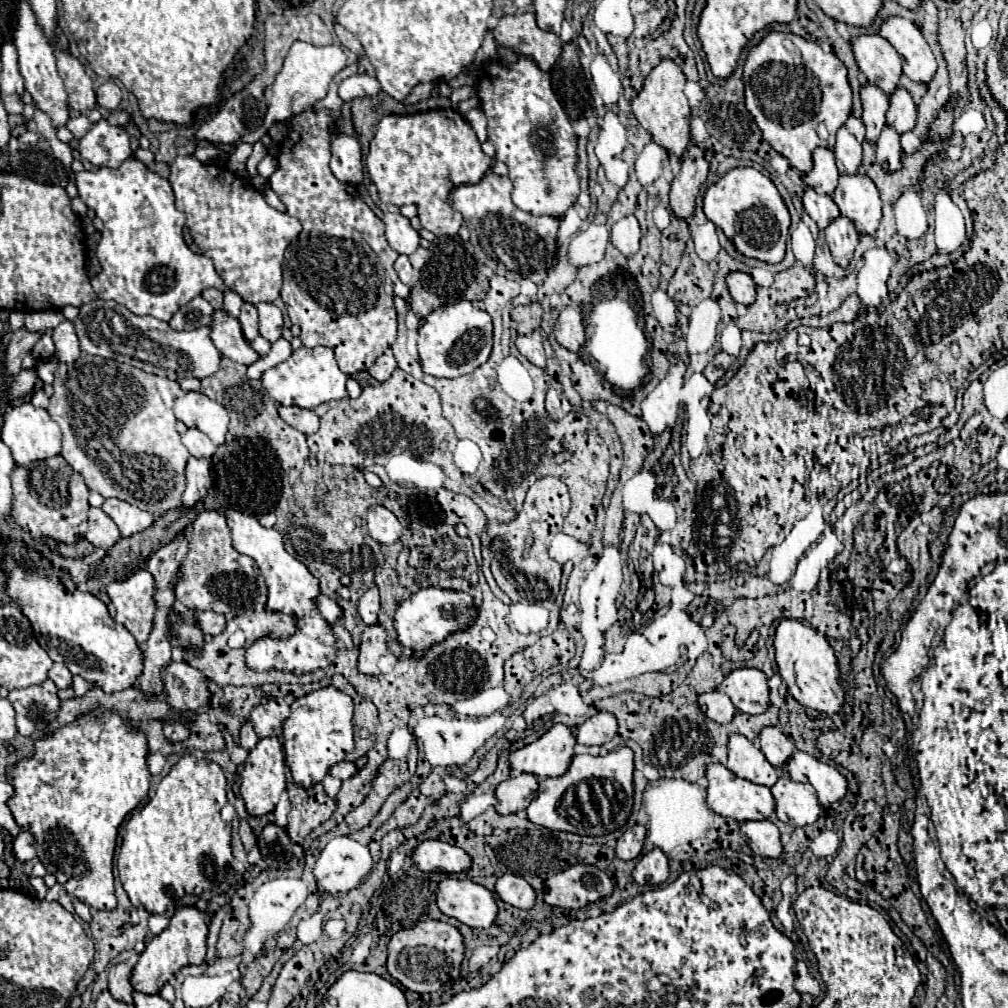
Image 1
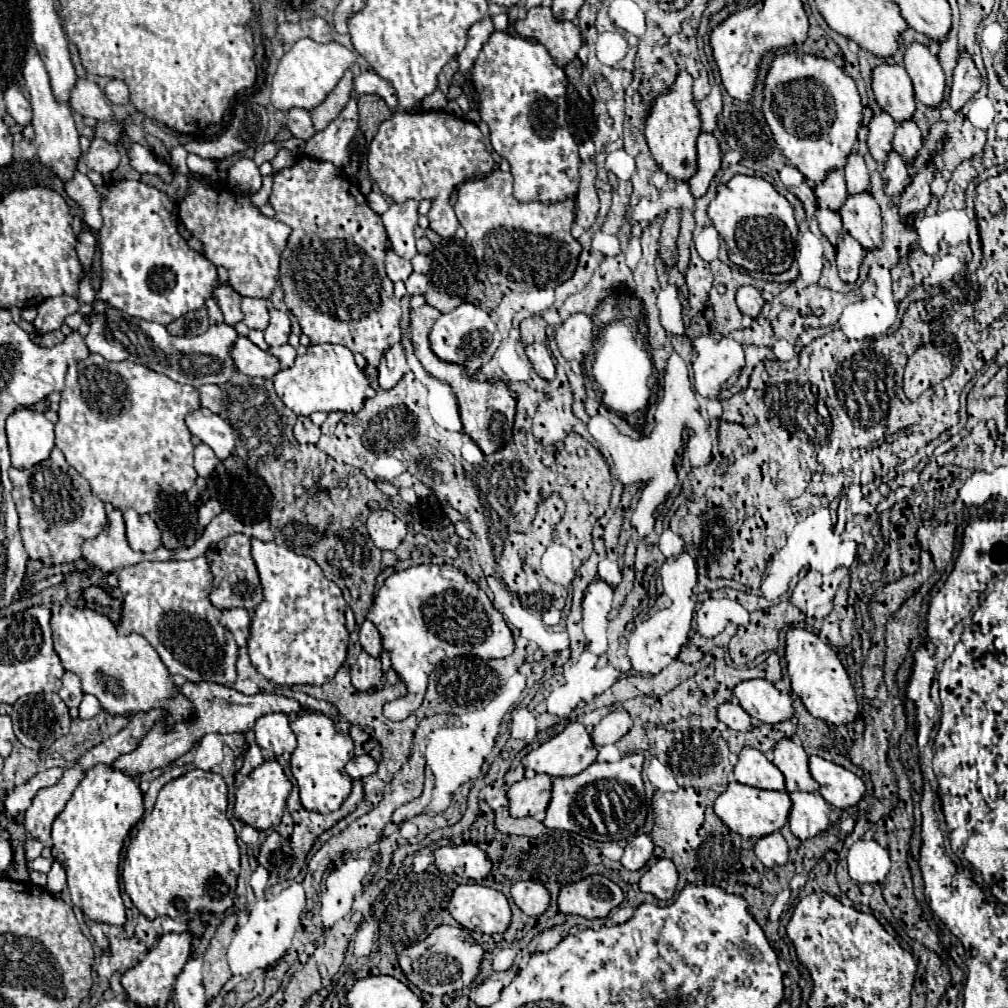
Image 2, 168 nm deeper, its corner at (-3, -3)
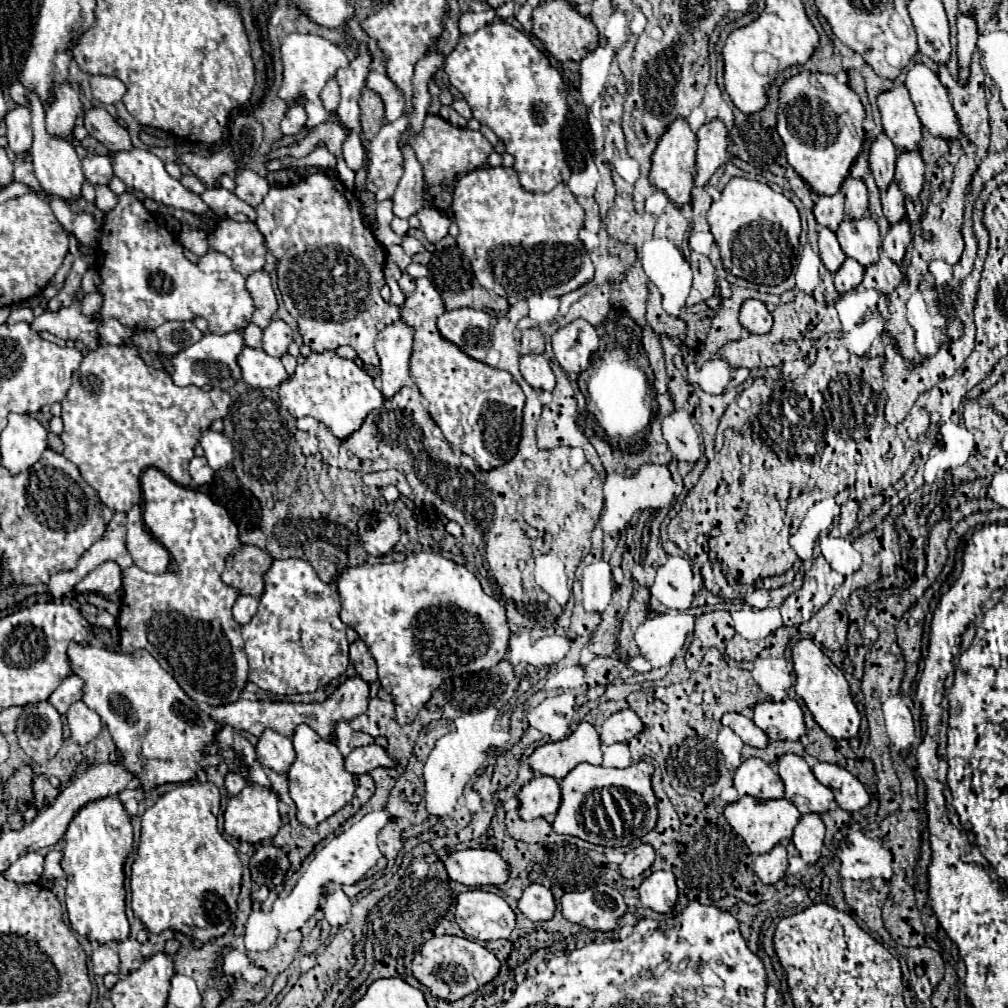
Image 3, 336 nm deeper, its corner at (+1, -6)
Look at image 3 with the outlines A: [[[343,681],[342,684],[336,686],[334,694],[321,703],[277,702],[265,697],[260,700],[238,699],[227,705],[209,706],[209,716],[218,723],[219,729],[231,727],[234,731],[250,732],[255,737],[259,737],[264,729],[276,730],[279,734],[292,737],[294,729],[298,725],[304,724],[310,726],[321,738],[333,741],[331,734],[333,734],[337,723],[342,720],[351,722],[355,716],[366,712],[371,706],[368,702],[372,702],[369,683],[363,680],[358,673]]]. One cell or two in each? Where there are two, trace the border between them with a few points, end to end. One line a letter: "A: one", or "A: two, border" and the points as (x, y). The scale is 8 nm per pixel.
A: one

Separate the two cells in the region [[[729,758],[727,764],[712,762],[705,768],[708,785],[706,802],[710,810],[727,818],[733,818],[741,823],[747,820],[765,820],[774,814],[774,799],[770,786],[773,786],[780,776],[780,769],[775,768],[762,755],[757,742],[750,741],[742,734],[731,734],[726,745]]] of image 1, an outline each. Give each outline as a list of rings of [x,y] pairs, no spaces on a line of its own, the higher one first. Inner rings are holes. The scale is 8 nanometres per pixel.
[[[731,734],[726,748],[729,758],[724,766],[740,778],[770,787],[783,775],[762,755],[757,742],[750,741],[742,734]]]
[[[712,762],[705,768],[708,785],[706,802],[710,810],[727,818],[733,818],[741,823],[747,820],[765,820],[774,814],[774,799],[770,787],[753,784],[745,778],[740,778],[723,764]]]

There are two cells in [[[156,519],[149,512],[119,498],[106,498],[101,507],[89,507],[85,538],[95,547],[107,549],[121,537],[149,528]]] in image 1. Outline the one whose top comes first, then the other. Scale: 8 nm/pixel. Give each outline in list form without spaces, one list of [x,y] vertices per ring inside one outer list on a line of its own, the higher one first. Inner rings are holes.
[[[106,498],[101,508],[113,519],[121,537],[133,536],[149,528],[156,520],[149,512],[133,506],[119,498]]]
[[[89,507],[88,530],[84,537],[95,547],[107,549],[118,542],[121,533],[113,519],[101,507]]]

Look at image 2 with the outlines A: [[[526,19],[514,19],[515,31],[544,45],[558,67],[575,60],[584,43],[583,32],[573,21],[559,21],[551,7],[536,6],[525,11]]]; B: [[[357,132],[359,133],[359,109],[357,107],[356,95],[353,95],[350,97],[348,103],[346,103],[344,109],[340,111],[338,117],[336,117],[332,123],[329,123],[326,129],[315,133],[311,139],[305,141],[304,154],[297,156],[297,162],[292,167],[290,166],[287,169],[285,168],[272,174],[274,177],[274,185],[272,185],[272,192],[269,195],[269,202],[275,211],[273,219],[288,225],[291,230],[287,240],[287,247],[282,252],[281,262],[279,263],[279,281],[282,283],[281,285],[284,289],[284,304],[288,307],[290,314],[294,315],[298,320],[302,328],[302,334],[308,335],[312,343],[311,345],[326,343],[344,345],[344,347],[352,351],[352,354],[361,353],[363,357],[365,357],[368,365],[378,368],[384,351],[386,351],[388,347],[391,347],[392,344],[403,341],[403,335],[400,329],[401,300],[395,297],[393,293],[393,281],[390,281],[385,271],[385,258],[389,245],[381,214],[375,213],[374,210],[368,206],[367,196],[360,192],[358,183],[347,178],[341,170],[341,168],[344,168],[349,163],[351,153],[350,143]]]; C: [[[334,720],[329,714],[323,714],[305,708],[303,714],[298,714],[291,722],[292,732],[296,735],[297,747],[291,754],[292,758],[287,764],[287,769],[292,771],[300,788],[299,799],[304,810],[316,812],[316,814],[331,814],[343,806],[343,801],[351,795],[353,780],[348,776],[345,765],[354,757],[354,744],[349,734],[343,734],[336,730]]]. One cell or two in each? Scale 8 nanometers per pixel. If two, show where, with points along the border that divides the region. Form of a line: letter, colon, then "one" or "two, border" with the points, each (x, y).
A: one
B: two, border (304, 154), (308, 157), (332, 162), (340, 168)
C: one

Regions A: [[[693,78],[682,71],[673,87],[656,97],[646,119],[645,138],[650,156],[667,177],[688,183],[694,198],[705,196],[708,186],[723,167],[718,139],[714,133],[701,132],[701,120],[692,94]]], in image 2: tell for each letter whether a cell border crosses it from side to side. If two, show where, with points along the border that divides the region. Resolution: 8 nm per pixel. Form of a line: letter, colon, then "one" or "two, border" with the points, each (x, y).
A: two, border (700, 131), (696, 140), (697, 168), (688, 182)

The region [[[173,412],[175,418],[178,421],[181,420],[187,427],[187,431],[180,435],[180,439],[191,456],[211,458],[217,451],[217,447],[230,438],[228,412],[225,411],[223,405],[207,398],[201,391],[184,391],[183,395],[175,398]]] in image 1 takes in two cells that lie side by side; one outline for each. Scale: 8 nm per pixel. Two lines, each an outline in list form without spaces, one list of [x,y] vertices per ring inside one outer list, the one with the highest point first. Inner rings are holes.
[[[184,391],[183,395],[175,398],[173,412],[178,421],[181,420],[187,428],[204,432],[217,447],[230,438],[228,412],[201,391]]]
[[[187,428],[185,434],[180,435],[180,439],[191,456],[211,458],[217,451],[217,445],[197,428]]]

